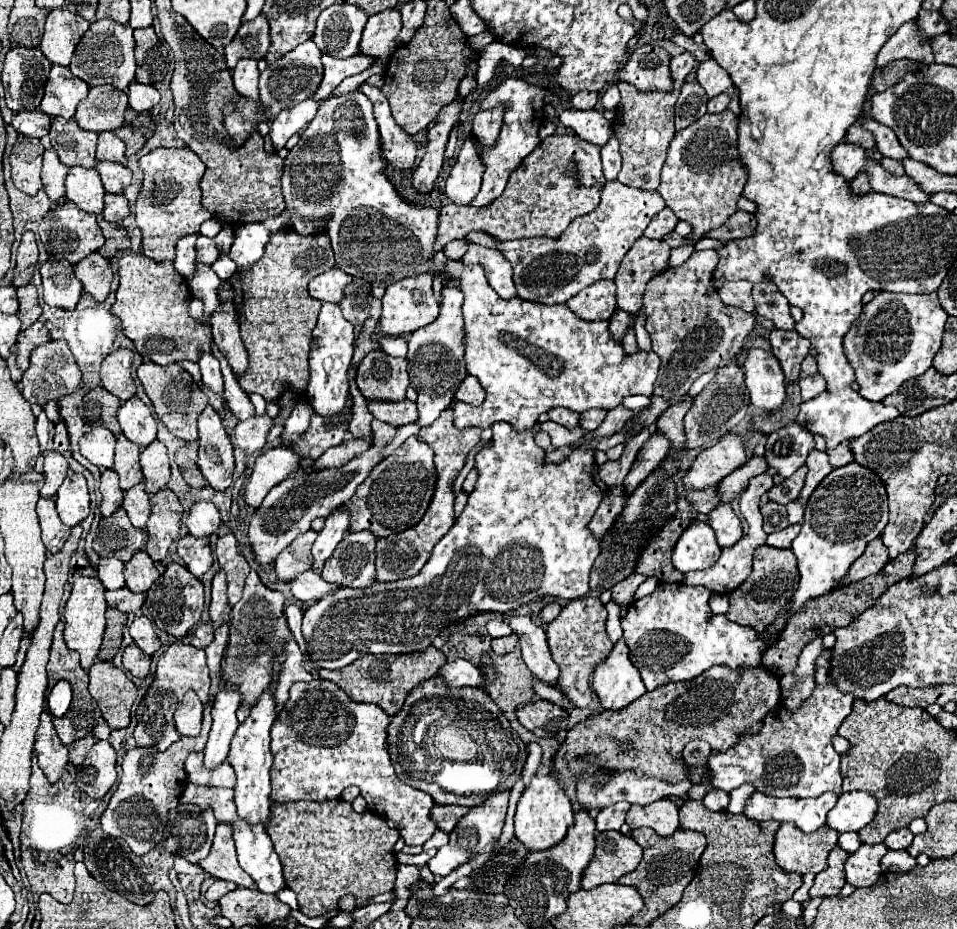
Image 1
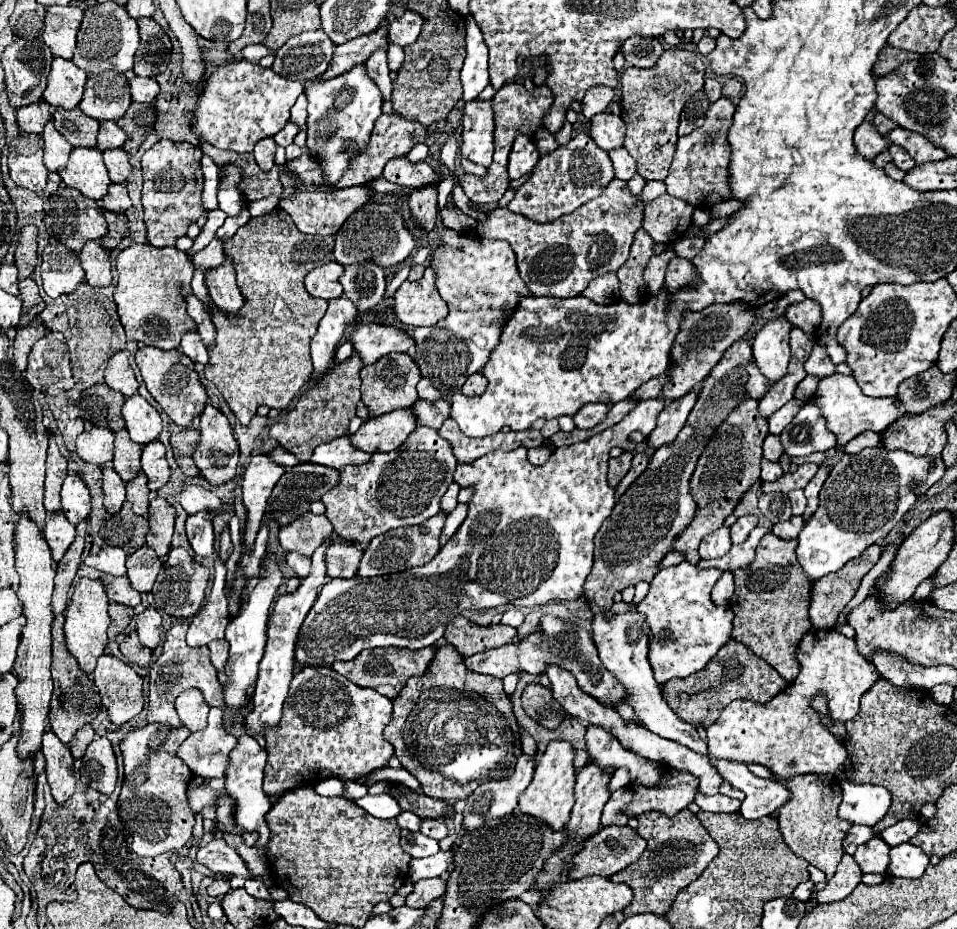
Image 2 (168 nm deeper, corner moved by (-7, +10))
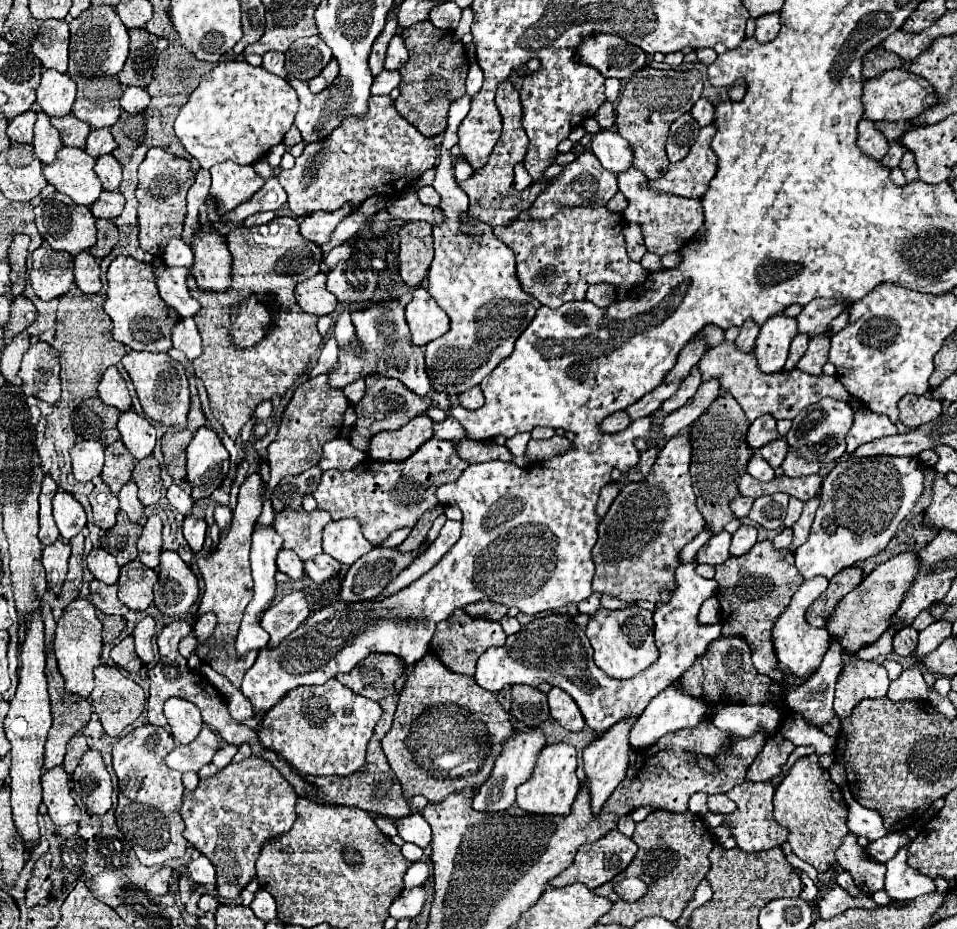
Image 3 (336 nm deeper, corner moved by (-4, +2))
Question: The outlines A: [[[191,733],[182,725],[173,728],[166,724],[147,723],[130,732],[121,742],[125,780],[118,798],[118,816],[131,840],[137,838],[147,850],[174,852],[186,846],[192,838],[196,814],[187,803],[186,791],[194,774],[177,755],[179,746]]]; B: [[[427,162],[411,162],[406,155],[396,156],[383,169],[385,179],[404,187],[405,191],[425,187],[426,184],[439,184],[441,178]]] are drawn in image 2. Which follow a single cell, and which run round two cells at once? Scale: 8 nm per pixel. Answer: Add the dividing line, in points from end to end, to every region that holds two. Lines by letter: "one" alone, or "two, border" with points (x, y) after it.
A: one
B: one

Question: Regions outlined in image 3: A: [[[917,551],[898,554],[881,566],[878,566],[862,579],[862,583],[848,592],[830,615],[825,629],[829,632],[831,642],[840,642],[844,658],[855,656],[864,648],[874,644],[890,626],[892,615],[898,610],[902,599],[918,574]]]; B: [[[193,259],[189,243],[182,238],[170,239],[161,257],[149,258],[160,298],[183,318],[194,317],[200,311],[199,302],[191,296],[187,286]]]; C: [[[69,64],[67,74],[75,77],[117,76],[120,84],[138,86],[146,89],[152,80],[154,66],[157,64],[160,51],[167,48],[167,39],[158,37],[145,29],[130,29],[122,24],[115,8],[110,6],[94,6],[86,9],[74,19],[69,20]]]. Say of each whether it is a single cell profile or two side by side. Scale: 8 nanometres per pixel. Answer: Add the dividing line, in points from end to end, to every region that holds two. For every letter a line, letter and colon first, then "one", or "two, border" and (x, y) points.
A: one
B: two, border (161, 256), (169, 266), (185, 266), (188, 269)
C: two, border (128, 30), (128, 52), (123, 66), (117, 75)

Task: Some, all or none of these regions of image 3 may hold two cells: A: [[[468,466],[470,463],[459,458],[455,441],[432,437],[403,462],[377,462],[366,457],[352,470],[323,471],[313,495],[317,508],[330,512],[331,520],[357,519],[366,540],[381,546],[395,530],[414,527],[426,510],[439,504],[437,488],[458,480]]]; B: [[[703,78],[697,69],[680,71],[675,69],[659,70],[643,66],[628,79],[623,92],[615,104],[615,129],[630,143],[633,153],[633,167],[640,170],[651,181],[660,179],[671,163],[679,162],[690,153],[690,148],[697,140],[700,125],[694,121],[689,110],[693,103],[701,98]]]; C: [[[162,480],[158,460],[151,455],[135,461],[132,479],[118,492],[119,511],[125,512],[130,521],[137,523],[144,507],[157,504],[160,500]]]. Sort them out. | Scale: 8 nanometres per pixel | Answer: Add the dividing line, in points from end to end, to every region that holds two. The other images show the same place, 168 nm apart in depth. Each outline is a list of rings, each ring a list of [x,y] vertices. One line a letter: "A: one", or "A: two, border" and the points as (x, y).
A: one
B: two, border (688, 112), (682, 113), (669, 127), (664, 142), (664, 150), (667, 159), (671, 162)
C: two, border (133, 479), (137, 485), (137, 497), (145, 506)

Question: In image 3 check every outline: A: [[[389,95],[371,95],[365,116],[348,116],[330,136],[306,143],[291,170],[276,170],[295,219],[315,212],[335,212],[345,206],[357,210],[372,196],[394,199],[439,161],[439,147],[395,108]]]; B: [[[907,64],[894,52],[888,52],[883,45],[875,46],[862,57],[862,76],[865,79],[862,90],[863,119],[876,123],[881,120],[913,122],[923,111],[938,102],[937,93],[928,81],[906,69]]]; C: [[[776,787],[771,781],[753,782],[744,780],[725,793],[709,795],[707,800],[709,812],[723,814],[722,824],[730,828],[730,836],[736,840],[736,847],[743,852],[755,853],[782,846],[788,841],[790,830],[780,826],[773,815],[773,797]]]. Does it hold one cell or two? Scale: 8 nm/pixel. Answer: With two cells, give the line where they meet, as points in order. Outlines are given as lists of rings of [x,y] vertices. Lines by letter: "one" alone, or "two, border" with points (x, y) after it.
A: one
B: two, border (905, 68), (887, 69), (865, 80)
C: two, border (725, 792), (736, 807), (724, 815)

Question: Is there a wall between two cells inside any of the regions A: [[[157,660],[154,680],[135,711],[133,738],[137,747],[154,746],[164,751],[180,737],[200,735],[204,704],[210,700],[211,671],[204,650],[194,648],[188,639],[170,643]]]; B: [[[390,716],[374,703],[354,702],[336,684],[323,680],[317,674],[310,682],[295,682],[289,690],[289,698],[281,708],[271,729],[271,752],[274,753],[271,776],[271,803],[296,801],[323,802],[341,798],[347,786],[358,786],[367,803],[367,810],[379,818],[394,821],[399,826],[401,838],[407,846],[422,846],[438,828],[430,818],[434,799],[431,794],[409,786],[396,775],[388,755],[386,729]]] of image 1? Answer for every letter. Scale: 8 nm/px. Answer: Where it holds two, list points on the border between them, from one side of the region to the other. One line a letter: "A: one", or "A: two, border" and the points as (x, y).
A: two, border (203, 704), (192, 690), (177, 703), (172, 721), (175, 730), (181, 736)
B: one

